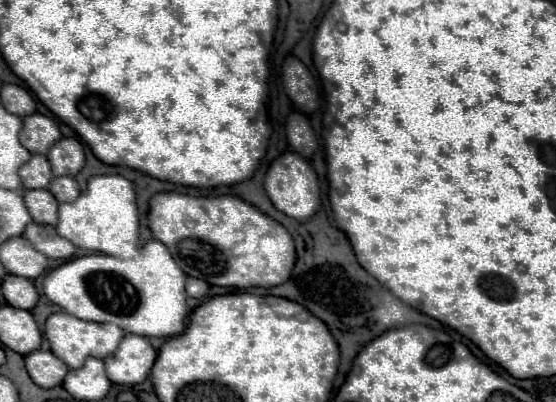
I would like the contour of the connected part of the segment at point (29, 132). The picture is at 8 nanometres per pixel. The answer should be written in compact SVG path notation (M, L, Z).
M33 113L23 119L23 131L19 133L19 139L27 151L45 155L49 147L61 139L61 131L51 117Z

